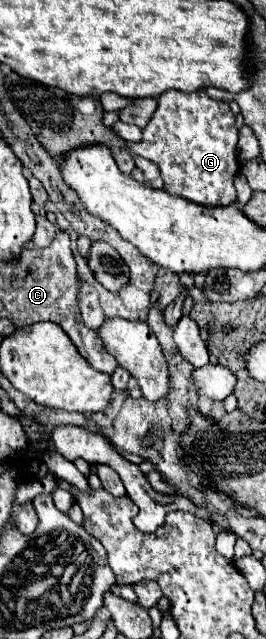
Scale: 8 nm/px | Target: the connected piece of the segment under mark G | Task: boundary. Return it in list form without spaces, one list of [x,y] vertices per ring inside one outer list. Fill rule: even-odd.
[[[204,90],[198,92],[166,92],[158,100],[158,110],[154,112],[148,126],[142,130],[144,138],[140,144],[132,144],[132,154],[144,156],[150,162],[154,162],[160,168],[160,178],[164,180],[164,190],[168,194],[186,198],[190,202],[202,204],[202,206],[228,206],[236,202],[236,190],[234,190],[234,174],[238,170],[238,128],[236,128],[236,116],[230,110],[228,102],[212,100]]]

